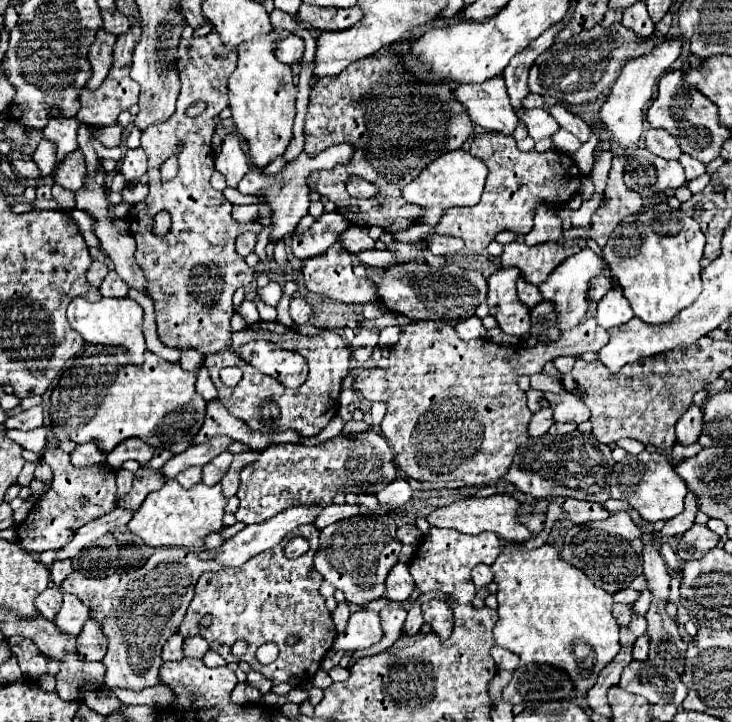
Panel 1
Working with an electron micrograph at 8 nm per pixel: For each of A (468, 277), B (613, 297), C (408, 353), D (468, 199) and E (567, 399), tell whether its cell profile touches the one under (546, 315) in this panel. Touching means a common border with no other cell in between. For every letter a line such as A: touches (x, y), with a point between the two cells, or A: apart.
A: apart
B: apart
C: touches (551, 342)
D: apart
E: apart

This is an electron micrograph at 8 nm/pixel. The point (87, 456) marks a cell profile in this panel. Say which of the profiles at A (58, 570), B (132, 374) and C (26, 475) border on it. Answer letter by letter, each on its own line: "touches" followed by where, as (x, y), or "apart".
A: apart
B: touches (95, 446)
C: apart

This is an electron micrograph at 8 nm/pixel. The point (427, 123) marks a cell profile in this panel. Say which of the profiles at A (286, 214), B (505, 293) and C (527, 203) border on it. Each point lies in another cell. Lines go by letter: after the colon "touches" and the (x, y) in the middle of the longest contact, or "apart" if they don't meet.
A: touches (326, 149)
B: apart
C: touches (406, 228)

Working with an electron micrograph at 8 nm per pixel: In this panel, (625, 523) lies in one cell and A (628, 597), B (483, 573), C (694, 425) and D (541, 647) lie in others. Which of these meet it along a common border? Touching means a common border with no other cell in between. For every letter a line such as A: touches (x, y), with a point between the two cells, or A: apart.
A: touches (620, 590)
B: apart
C: apart
D: touches (584, 573)

